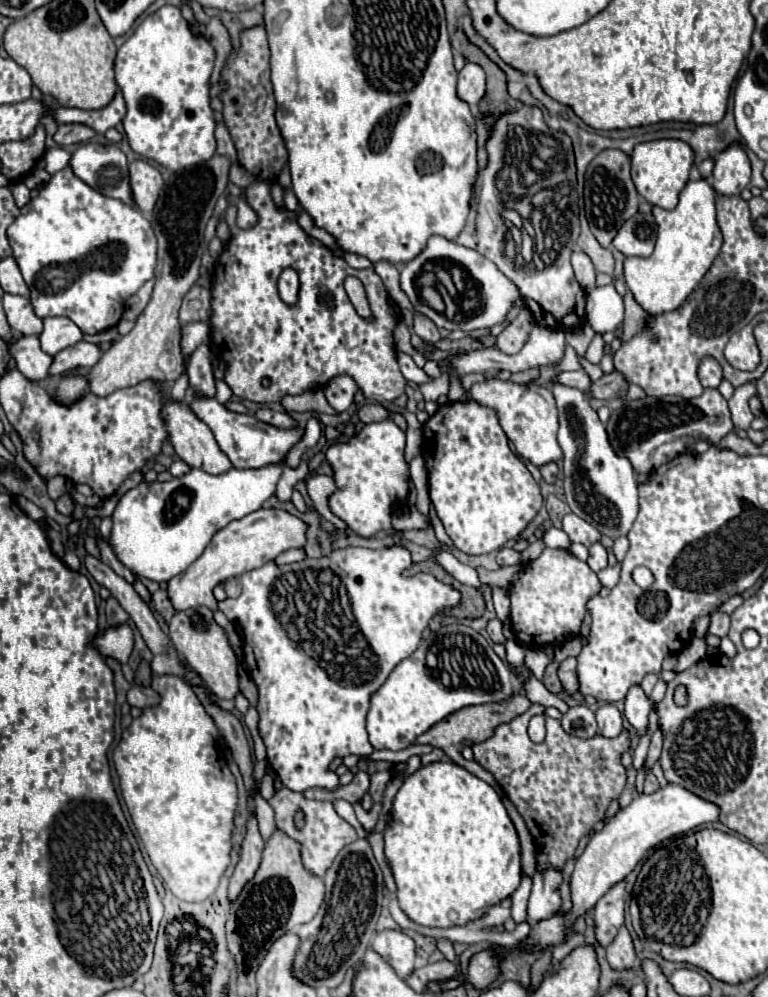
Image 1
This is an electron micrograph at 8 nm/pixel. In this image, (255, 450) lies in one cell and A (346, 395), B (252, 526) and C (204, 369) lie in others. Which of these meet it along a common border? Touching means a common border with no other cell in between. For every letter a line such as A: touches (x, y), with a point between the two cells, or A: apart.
A: apart
B: apart
C: touches (203, 397)

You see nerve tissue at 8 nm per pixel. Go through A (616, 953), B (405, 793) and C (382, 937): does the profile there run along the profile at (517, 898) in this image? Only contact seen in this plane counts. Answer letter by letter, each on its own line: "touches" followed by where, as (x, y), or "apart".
A: apart
B: touches (517, 887)
C: apart

